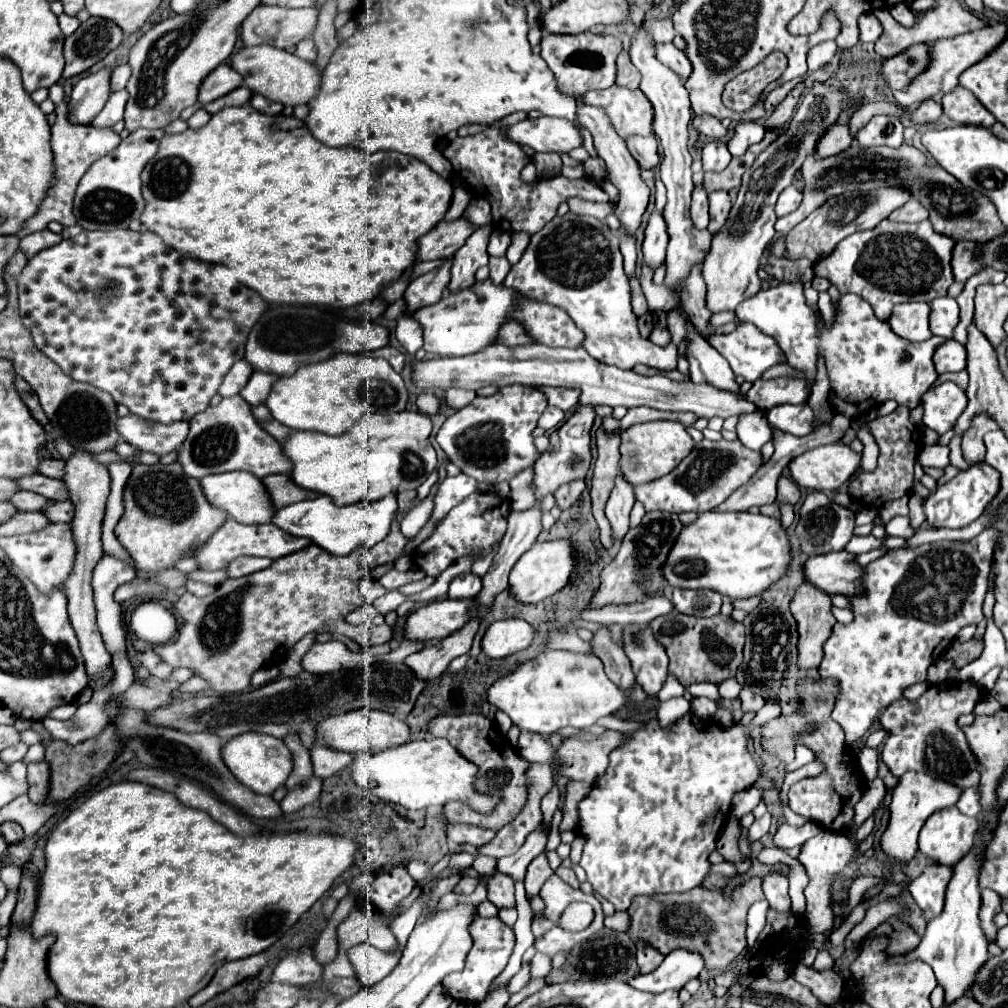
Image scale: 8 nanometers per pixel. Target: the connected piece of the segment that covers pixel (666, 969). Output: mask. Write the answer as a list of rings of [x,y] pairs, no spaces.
[[[673,950],[665,956],[661,966],[647,976],[639,974],[629,984],[643,992],[665,992],[665,990],[679,990],[685,986],[689,978],[699,976],[699,972],[705,968],[705,960],[701,960],[699,954],[689,950]]]

